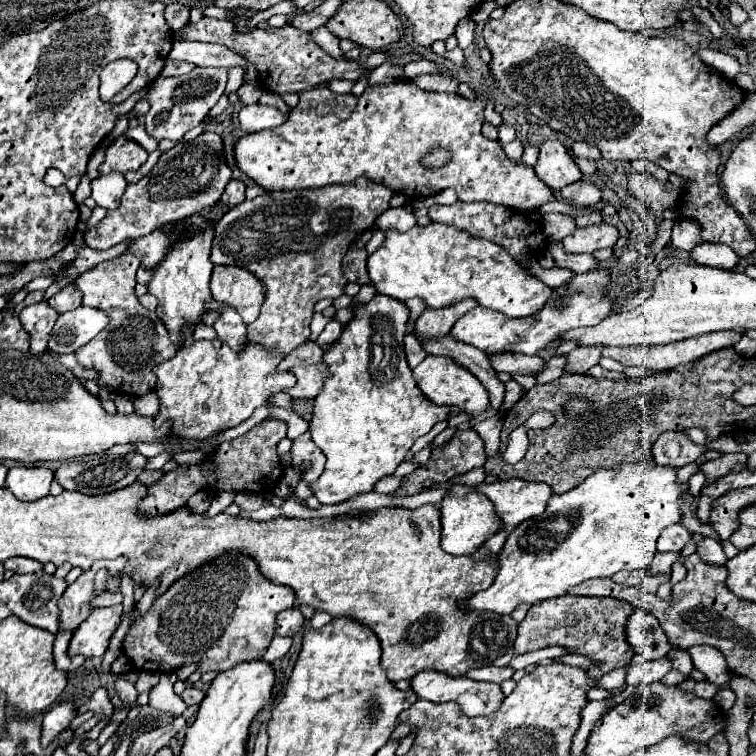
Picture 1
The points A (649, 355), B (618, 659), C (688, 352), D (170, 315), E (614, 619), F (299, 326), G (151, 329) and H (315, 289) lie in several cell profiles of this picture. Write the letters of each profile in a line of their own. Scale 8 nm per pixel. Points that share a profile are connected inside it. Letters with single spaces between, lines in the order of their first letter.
A C
B E
D
F H
G

